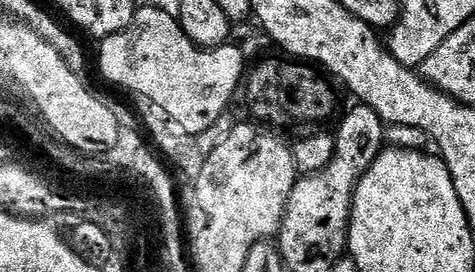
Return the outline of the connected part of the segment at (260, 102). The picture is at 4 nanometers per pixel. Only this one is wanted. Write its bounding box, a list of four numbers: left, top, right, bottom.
[246,58,336,129]

